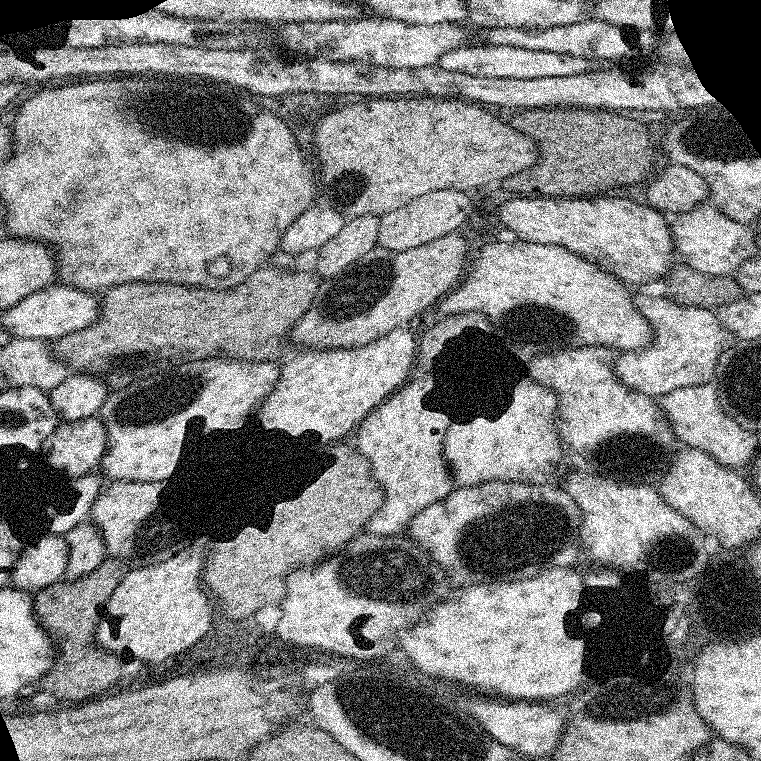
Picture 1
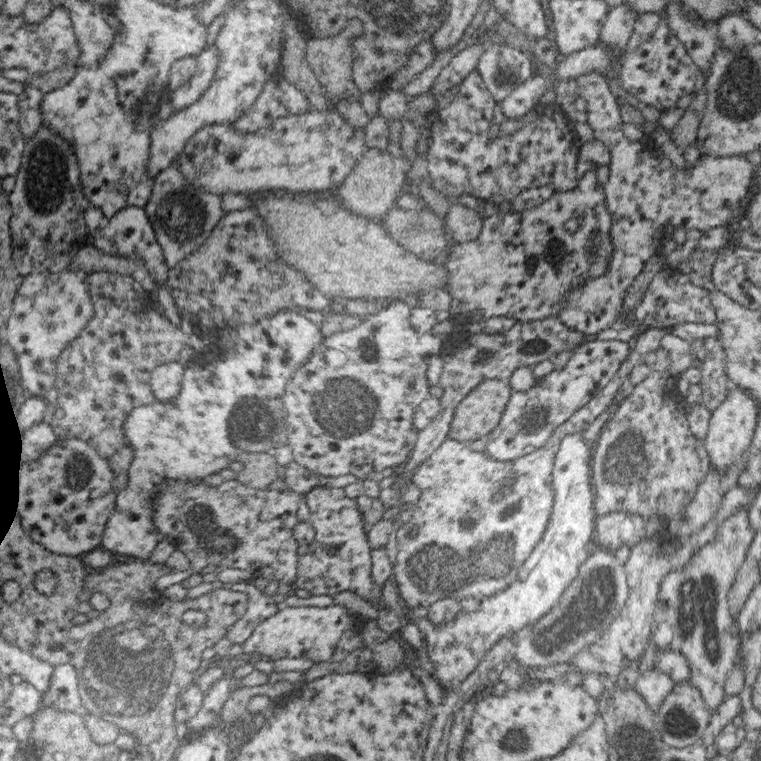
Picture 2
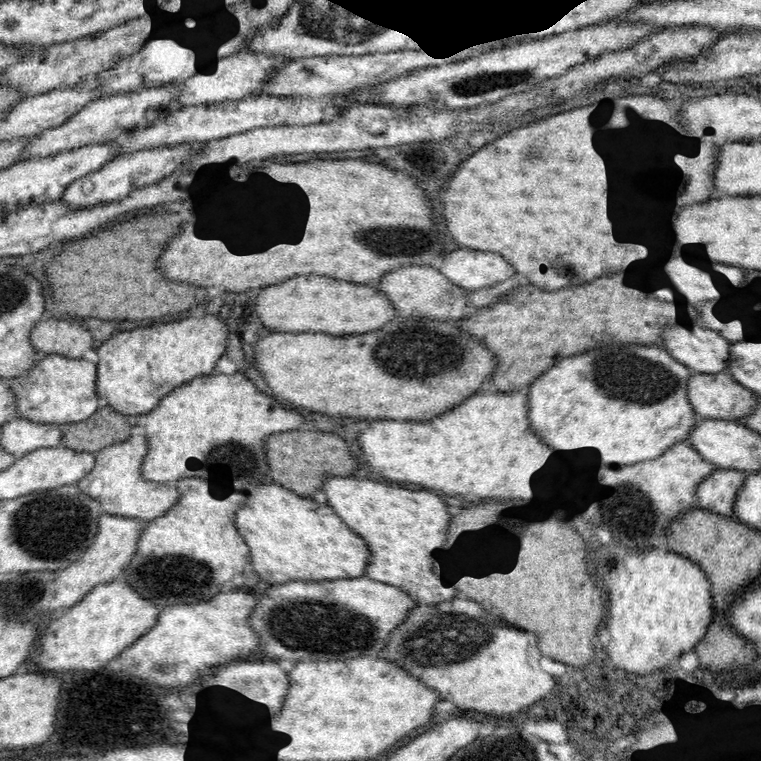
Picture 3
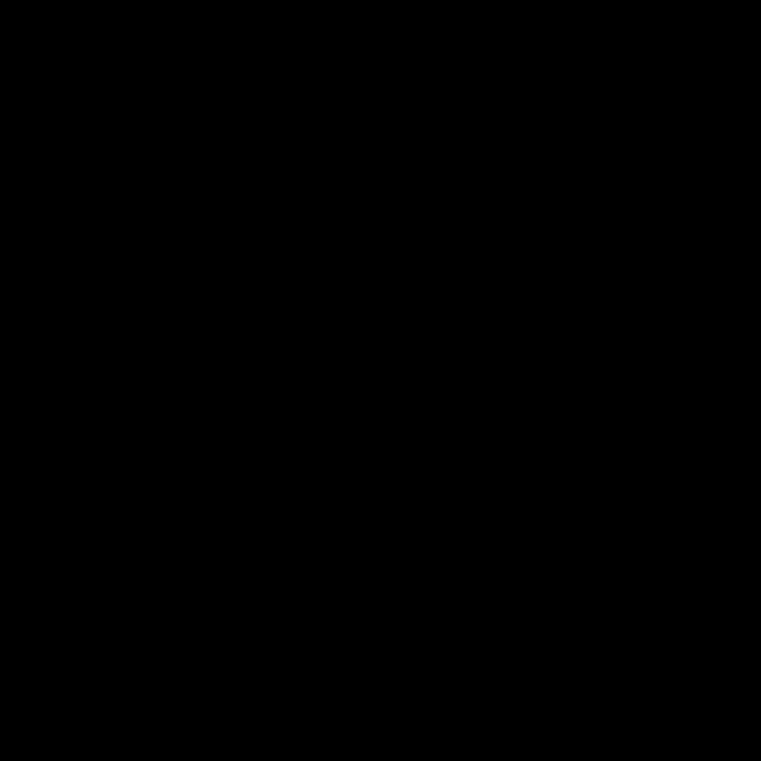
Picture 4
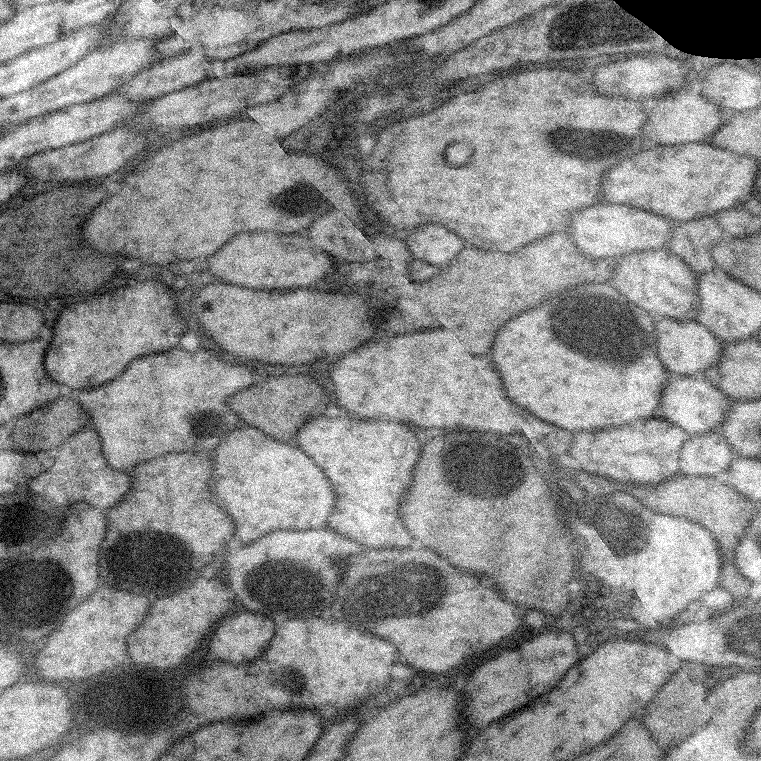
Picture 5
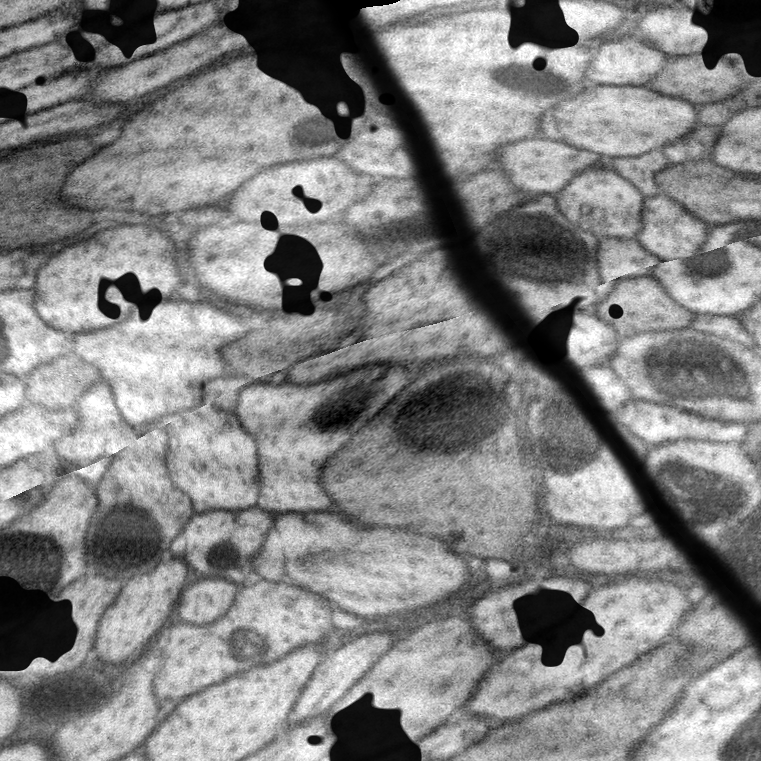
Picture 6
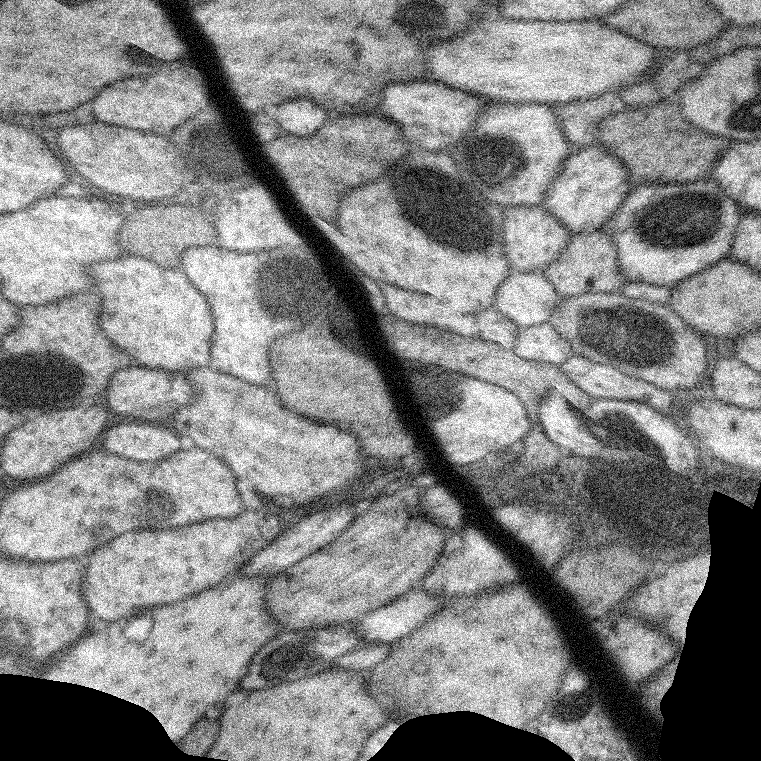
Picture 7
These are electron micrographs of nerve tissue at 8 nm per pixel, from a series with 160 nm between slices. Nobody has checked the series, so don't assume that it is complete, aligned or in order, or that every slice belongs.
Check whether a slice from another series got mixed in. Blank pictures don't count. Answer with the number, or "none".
2

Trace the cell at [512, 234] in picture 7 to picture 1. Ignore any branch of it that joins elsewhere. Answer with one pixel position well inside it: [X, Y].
[77, 448]

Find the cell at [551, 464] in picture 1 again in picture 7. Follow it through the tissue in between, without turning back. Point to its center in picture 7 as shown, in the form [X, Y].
[155, 316]

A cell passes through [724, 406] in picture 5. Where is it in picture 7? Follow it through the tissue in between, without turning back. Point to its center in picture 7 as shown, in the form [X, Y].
[526, 299]

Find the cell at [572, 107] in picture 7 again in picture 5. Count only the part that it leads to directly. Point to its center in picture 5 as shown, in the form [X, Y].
[690, 242]

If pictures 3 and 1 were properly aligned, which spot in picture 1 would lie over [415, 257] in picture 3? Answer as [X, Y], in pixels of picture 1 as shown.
[362, 197]

